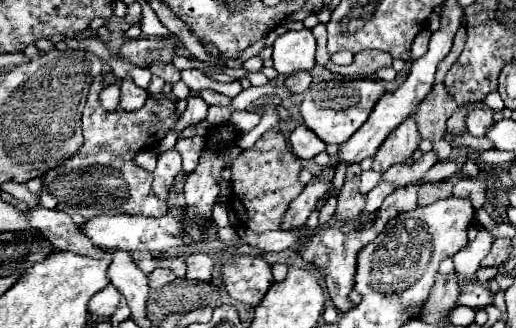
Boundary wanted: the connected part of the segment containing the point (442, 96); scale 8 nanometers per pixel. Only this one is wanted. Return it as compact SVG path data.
M460 28L456 32L450 54L438 64L436 82L434 82L432 92L424 98L424 102L418 106L418 110L414 114L422 138L428 138L432 142L438 158L448 158L452 152L452 146L444 140L444 132L446 132L446 120L454 114L458 104L452 96L448 96L448 92L444 88L444 76L450 70L450 66L456 62L456 58L460 56L464 42L466 42L466 30Z

